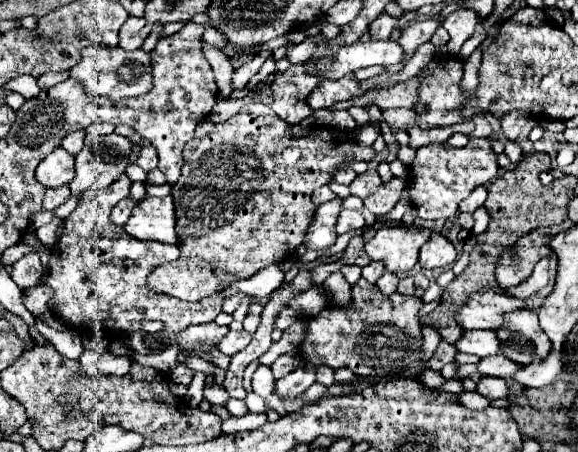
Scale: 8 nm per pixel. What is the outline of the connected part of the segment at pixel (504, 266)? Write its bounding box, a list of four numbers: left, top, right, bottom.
[496,229,552,289]

